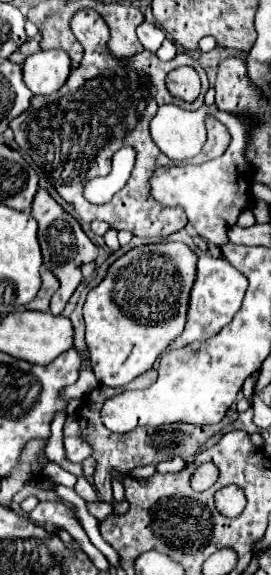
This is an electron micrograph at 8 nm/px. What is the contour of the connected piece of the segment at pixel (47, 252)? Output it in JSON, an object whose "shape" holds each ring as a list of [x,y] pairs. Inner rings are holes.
{"shape":[[[38,189],[34,201],[32,201],[32,217],[38,221],[38,241],[42,247],[42,257],[44,269],[50,269],[56,279],[60,281],[60,289],[54,293],[50,301],[50,313],[60,315],[64,311],[64,305],[76,291],[76,287],[82,283],[82,265],[90,263],[98,257],[98,247],[88,239],[88,235],[82,231],[80,223],[66,213],[50,195],[46,189]]]}

